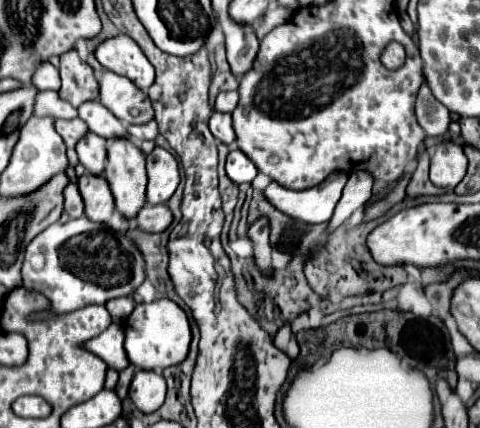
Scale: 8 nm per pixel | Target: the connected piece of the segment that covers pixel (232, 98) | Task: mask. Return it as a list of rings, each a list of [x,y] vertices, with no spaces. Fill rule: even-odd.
[[[222,91],[216,97],[216,111],[224,111],[224,113],[232,113],[234,107],[238,105],[238,91]]]

